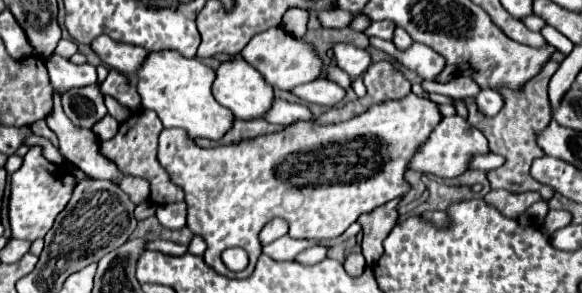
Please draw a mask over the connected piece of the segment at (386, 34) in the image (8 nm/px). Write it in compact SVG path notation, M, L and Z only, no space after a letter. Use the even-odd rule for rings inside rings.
M382 20L382 22L372 22L370 28L368 28L364 34L366 34L366 36L378 36L378 38L382 38L382 40L392 40L394 28L396 28L394 22Z

